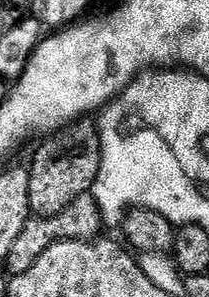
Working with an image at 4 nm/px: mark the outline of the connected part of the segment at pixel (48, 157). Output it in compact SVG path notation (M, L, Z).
M82 119L66 125L64 129L40 142L41 150L34 155L33 166L29 165L27 169L31 214L60 218L64 209L70 207L79 195L92 190L101 166L101 139L98 133L98 122Z

